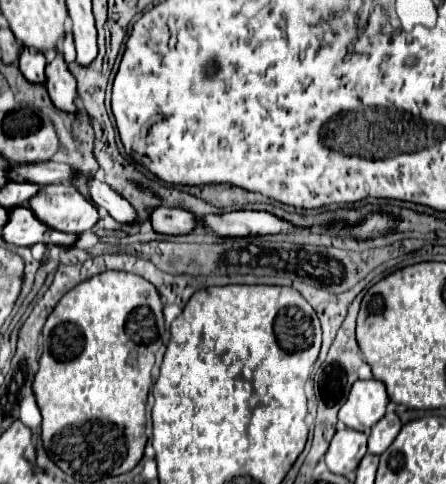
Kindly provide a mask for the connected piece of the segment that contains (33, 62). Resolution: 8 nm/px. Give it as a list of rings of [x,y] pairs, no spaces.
[[[22,52],[20,56],[20,72],[30,84],[46,84],[46,58],[40,52]]]

